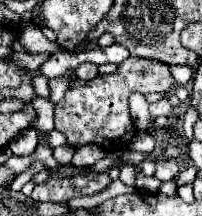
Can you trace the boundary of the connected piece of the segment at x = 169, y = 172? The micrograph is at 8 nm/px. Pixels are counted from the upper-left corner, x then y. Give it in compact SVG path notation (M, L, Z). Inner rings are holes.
M158 160L158 162L156 162L156 174L154 174L154 176L156 176L160 182L168 182L168 180L176 178L178 172L180 172L178 162L174 162L174 160Z

